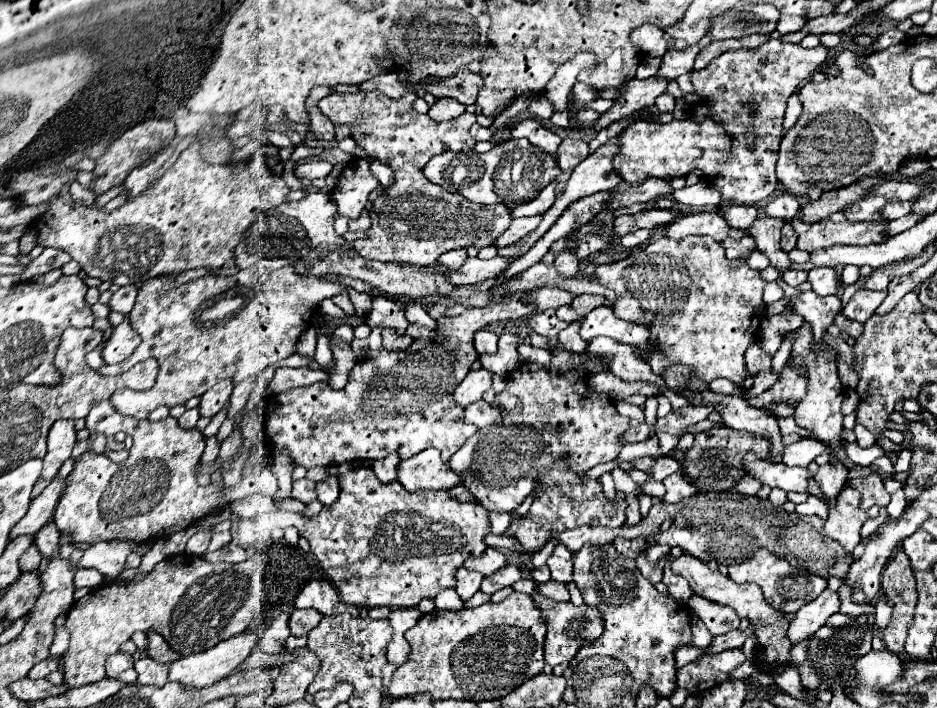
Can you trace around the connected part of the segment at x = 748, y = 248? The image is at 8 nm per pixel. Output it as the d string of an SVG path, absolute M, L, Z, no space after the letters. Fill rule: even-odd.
M744 237L744 239L738 239L738 241L736 239L726 239L722 243L722 247L726 249L726 257L730 261L734 261L734 259L746 259L756 249L756 243L754 243L752 237Z

